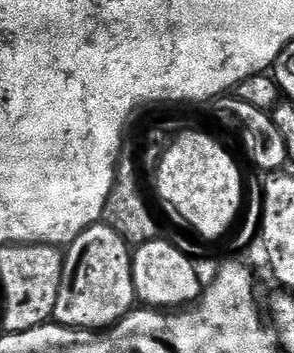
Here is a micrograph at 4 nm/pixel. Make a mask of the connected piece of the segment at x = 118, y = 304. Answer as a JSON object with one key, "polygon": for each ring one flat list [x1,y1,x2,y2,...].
{"polygon":[[105,224,90,226,76,235,64,250,64,272,53,321,73,330,108,330,135,309,131,253,132,246]]}

